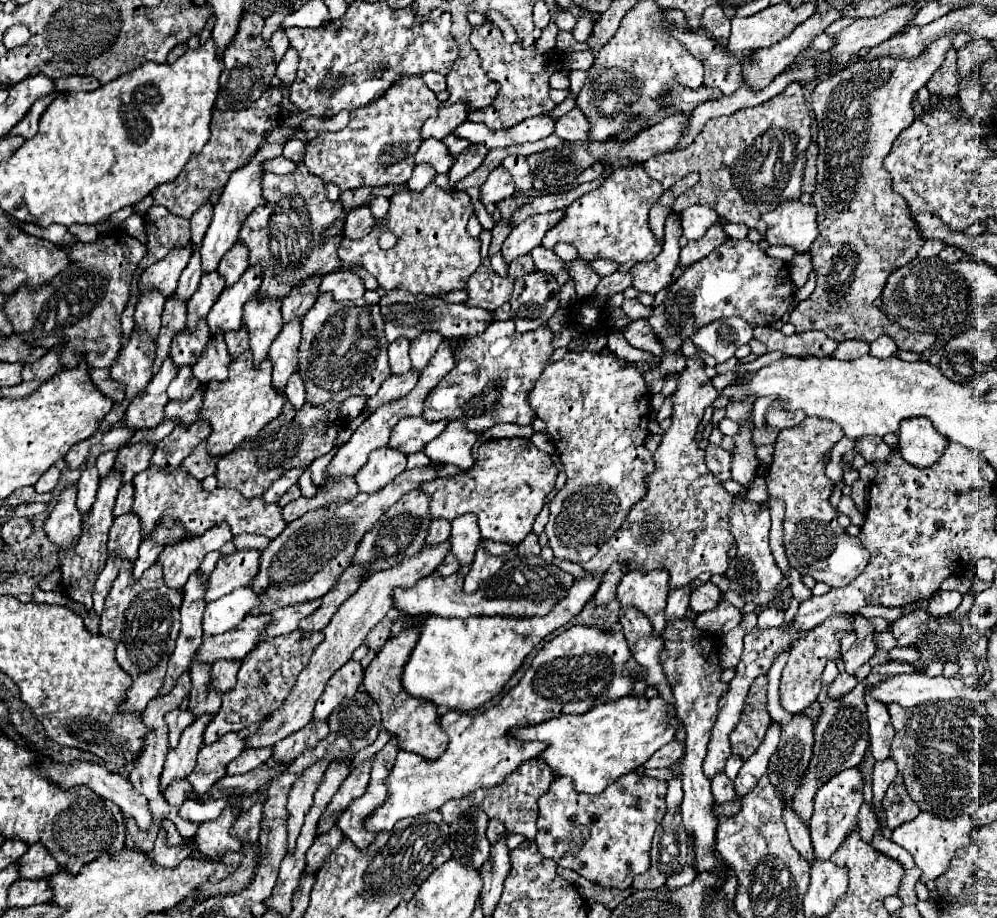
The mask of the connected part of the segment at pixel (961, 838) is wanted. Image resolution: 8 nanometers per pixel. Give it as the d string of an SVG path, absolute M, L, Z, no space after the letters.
M921 812L915 820L909 820L905 824L901 824L895 832L893 832L893 842L903 846L913 858L915 864L919 866L919 870L923 872L921 880L929 882L929 880L937 880L941 874L947 872L949 862L955 858L955 852L963 846L969 844L969 832L973 830L973 816L961 816L961 818L937 818L935 814L929 812Z

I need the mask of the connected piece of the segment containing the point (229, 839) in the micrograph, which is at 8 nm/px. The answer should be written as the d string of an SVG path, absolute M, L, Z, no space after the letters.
M229 804L221 816L215 822L203 822L195 834L197 850L211 860L217 860L227 850L241 850L241 842L231 836L231 824L235 822L239 808L235 804Z

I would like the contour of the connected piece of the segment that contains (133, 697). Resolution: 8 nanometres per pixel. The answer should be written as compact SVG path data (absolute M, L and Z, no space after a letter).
M123 560L117 580L105 600L101 612L99 632L117 642L117 662L127 674L131 674L133 684L127 694L127 700L119 710L125 712L143 712L151 698L157 696L163 686L167 660L175 648L175 638L181 630L179 608L183 602L183 590L173 590L163 580L163 566L159 560L143 572L139 580L133 578L133 562Z

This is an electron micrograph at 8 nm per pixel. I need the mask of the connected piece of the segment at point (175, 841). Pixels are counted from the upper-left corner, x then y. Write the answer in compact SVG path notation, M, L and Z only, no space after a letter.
M165 820L165 828L167 828L167 844L169 846L183 846L181 842L185 842L185 838L175 830L175 824L171 820Z

